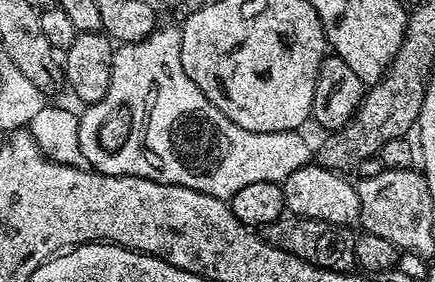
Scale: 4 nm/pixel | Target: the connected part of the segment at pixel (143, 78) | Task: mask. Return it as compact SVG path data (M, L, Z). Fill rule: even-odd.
M161 26L137 44L120 45L113 54L111 82L107 86L107 94L103 94L103 98L99 98L99 102L88 105L84 111L85 113L82 114L81 121L79 121L71 111L47 104L32 118L29 134L49 160L55 161L57 164L70 165L72 168L86 169L89 167L92 171L103 173L104 176L138 176L154 180L160 184L178 184L184 188L199 190L203 194L211 194L223 201L228 201L235 194L239 194L239 190L243 190L243 186L251 186L251 182L284 182L288 176L295 174L295 170L299 170L311 160L311 149L303 142L303 138L300 137L297 130L291 132L252 132L251 130L243 130L243 126L235 126L235 122L231 122L231 118L224 116L204 96L199 90L199 86L195 86L195 82L191 82L191 78L187 78L181 61L181 30L177 26Z

